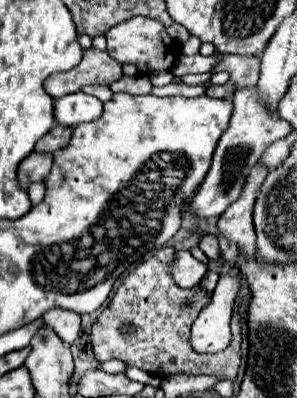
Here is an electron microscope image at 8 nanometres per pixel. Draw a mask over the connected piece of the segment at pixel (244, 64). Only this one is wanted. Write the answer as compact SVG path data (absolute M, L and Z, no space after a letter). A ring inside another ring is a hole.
M221 55L219 63L213 67L213 73L227 71L229 81L235 91L257 85L259 79L259 57L239 57L239 55Z

